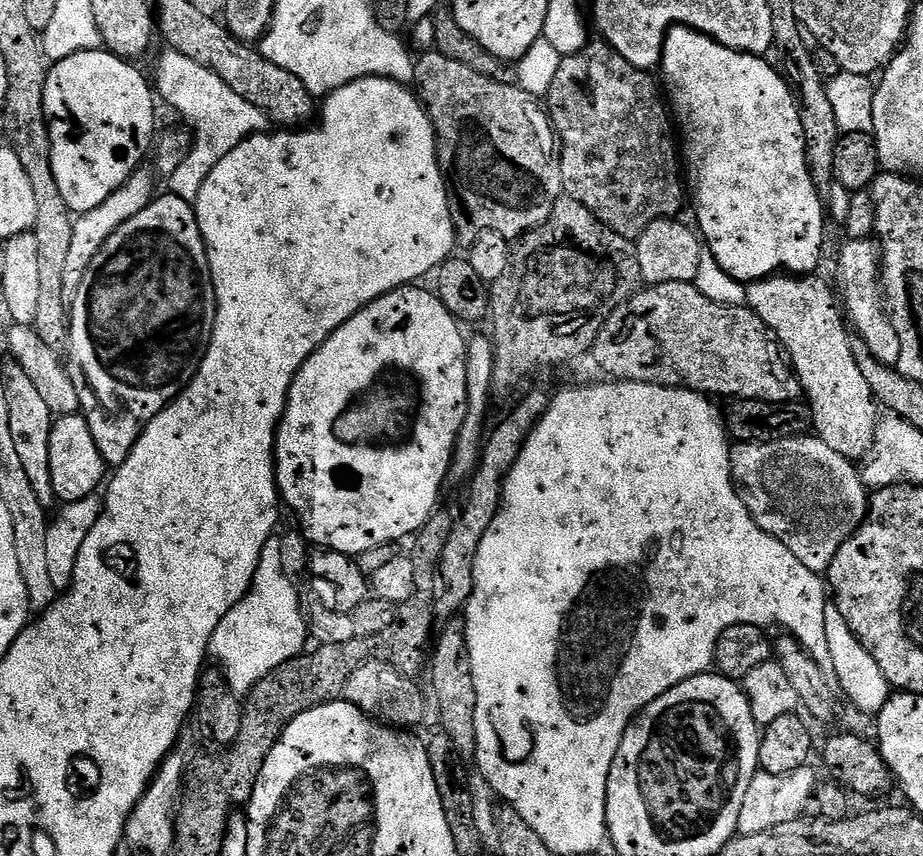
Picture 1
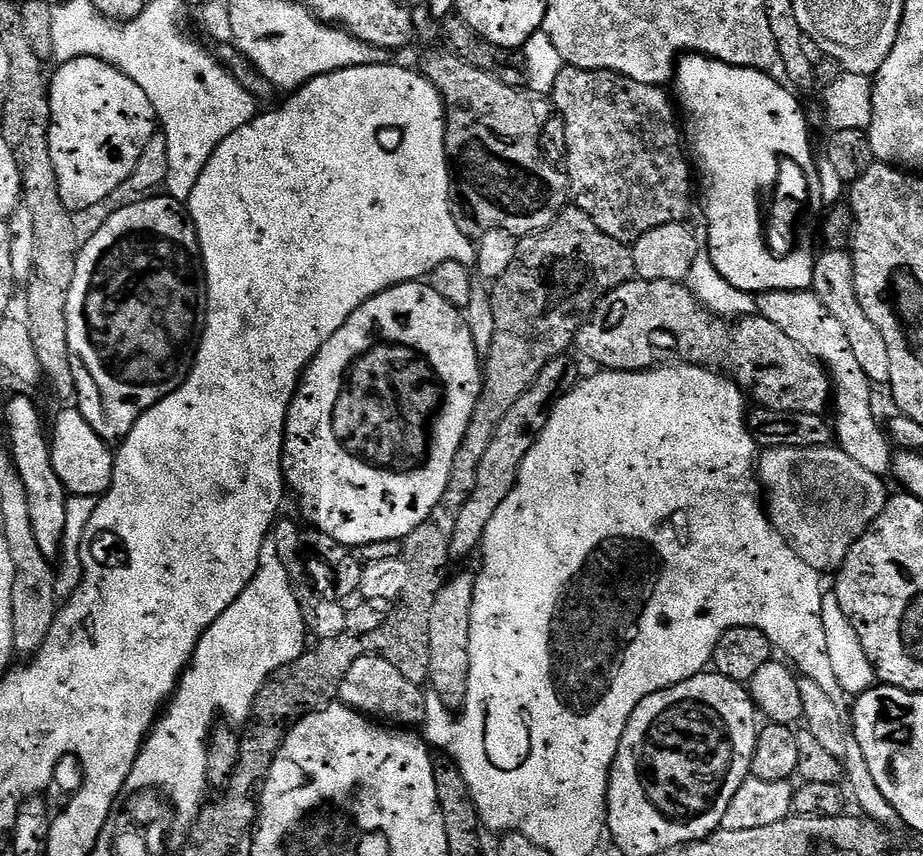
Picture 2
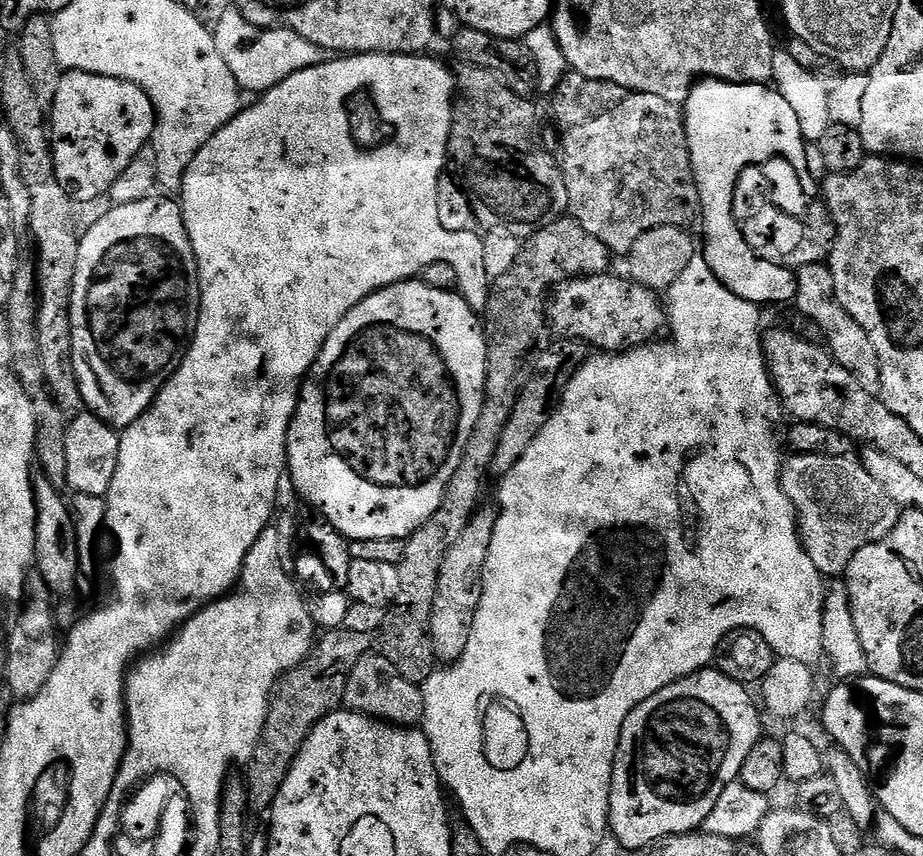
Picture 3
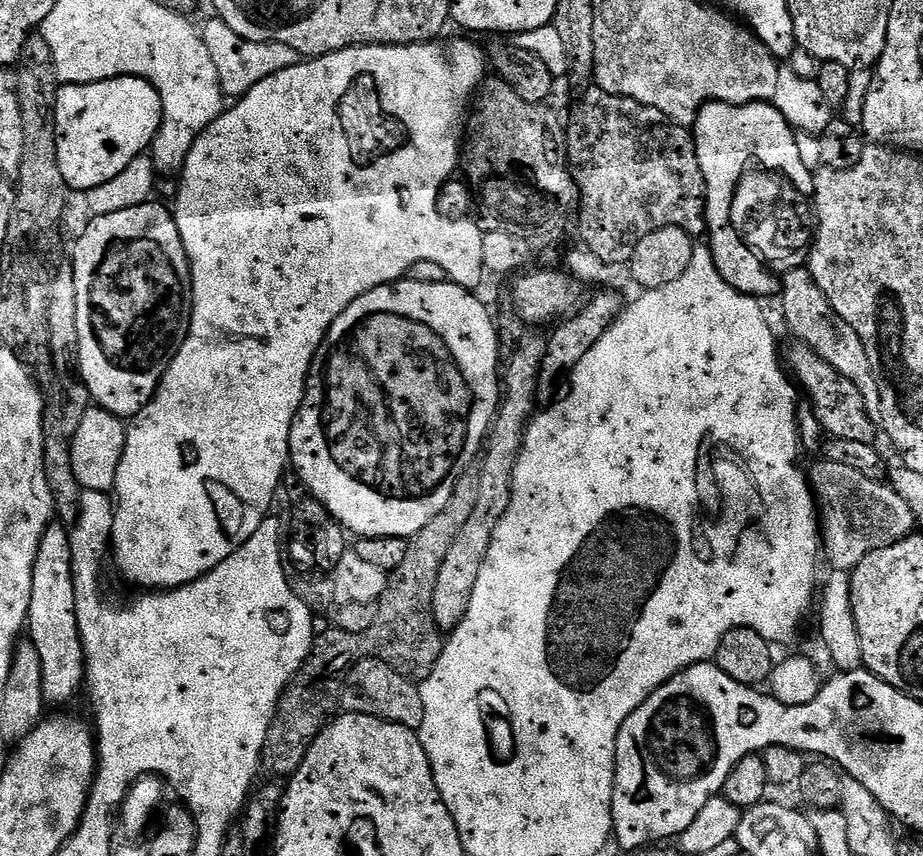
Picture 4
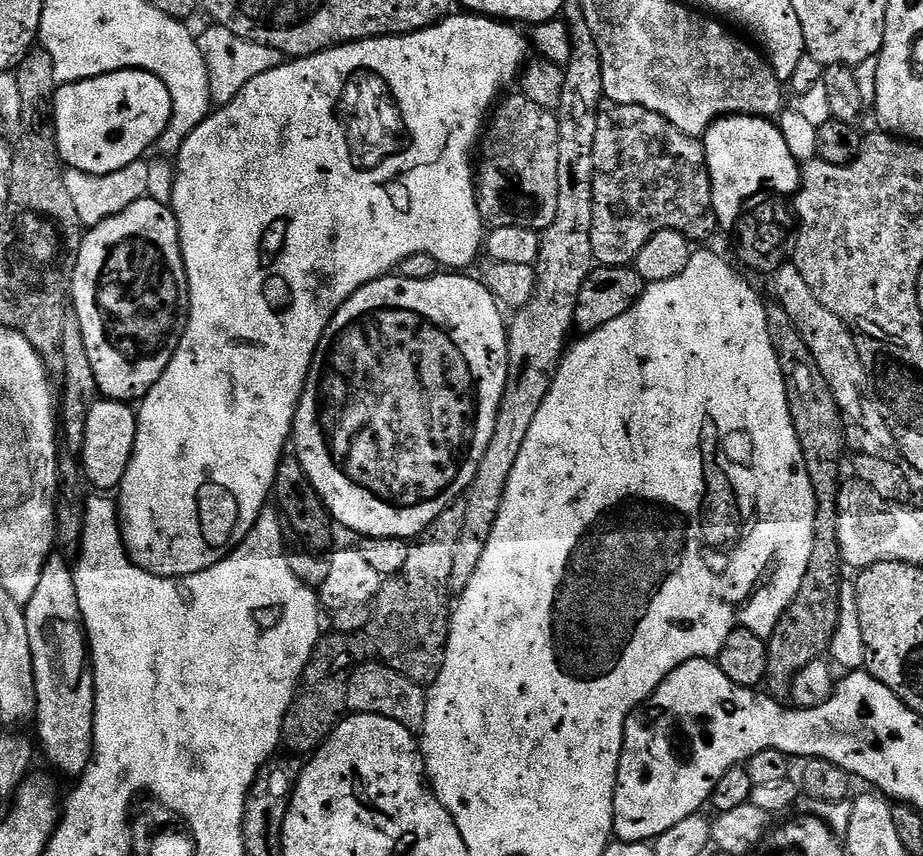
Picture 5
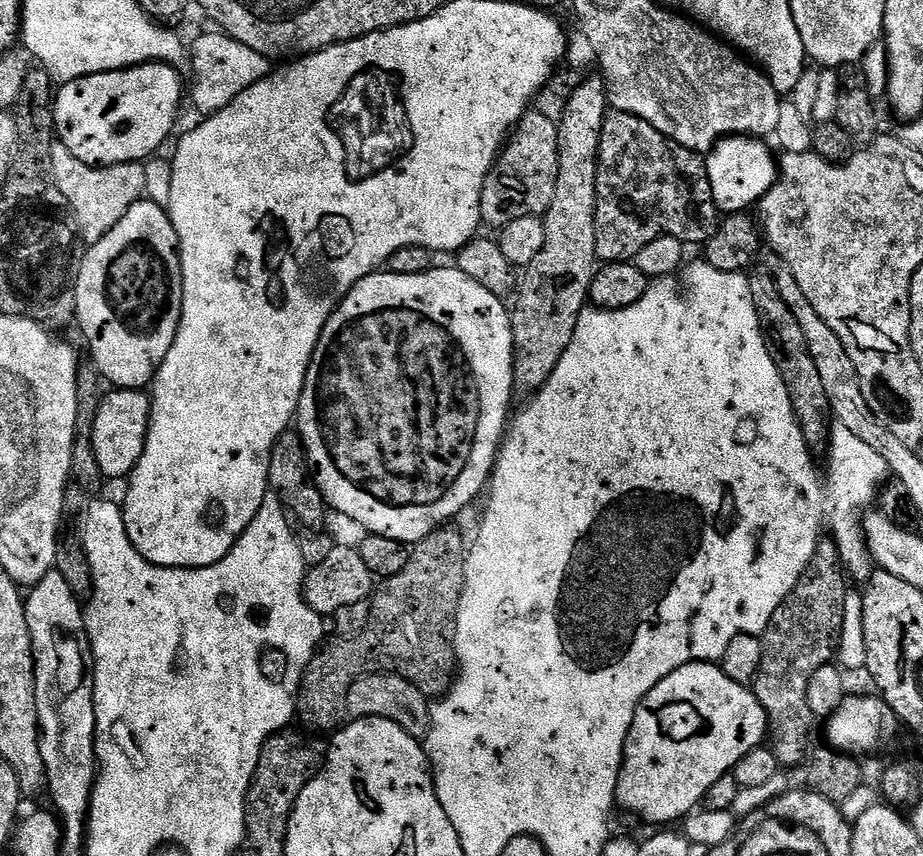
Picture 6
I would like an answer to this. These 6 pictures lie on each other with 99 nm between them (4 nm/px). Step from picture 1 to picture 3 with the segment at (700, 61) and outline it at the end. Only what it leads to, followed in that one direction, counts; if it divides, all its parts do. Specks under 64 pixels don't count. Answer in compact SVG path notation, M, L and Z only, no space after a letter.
M704 78L692 85L692 90L682 105L682 111L688 135L690 162L694 170L694 178L698 182L699 219L702 224L704 220L702 251L710 270L734 294L738 294L738 298L746 298L746 302L757 306L765 306L764 304L791 305L796 298L795 271L772 258L759 260L761 257L758 252L747 245L747 240L741 232L741 225L737 223L734 216L734 192L739 176L747 167L762 165L771 155L778 154L786 158L791 166L794 166L806 195L809 198L817 195L818 182L806 166L808 144L802 134L802 126L798 126L798 117L794 115L794 109L786 103L786 98L782 98L782 94L777 92L775 87L768 84L735 84L729 80Z

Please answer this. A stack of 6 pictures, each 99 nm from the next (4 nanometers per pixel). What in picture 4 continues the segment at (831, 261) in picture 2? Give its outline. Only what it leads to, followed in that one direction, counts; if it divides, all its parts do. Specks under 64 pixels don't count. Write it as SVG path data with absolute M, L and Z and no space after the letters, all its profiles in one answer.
M807 267L790 270L782 276L778 303L784 307L784 320L793 332L795 339L805 344L810 350L838 372L838 374L854 386L865 398L879 397L880 387L872 374L870 358L866 358L866 346L862 346L862 338L854 334L854 330L826 302L826 294L818 290L818 282L808 273Z

